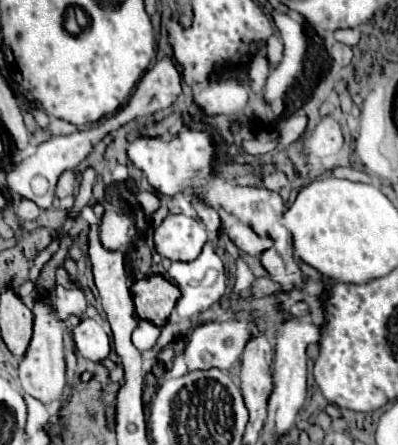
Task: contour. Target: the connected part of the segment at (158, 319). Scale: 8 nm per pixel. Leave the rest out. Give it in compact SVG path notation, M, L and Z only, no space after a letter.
M160 274L134 282L130 292L134 298L136 314L156 326L164 326L168 322L168 316L180 298L180 288Z

